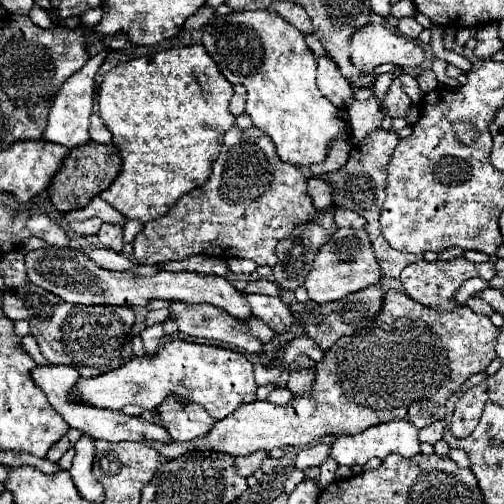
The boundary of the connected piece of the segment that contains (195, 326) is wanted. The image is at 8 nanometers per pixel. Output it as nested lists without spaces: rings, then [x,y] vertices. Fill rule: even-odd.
[[[170,302],[170,318],[178,324],[178,330],[196,338],[216,338],[228,344],[236,344],[242,350],[258,354],[262,342],[226,310],[212,304],[188,306],[188,302]]]

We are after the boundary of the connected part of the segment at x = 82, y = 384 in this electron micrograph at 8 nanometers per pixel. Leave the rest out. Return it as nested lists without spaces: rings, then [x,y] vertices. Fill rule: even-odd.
[[[172,340],[154,356],[146,354],[142,358],[132,358],[118,370],[96,378],[82,376],[80,382],[76,382],[76,390],[72,390],[72,398],[92,408],[120,410],[126,404],[138,404],[140,408],[156,410],[168,394],[180,394],[186,400],[204,406],[212,418],[222,420],[240,404],[254,402],[256,388],[258,386],[254,382],[252,362],[248,362],[244,354],[210,344]]]

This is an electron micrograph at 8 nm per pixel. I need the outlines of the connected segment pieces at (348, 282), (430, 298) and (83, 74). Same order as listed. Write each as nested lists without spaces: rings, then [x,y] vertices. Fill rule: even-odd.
[[[338,228],[332,238],[320,248],[312,262],[312,270],[306,276],[306,290],[310,300],[318,304],[328,304],[334,300],[344,298],[346,294],[354,294],[358,290],[364,290],[366,286],[380,284],[382,272],[376,262],[370,238],[366,230],[352,230],[352,228]]]
[[[454,258],[454,260],[434,260],[434,262],[414,262],[408,264],[402,274],[400,274],[400,282],[404,292],[414,298],[416,302],[420,302],[422,306],[446,306],[454,300],[454,294],[458,292],[458,288],[462,286],[462,282],[466,282],[468,278],[484,278],[490,280],[496,274],[496,266],[492,262],[484,262],[484,264],[474,264],[468,262],[466,258]]]
[[[108,50],[98,52],[96,56],[92,56],[76,74],[72,74],[60,88],[60,92],[56,94],[56,100],[50,108],[50,118],[48,118],[48,128],[44,132],[44,140],[48,142],[56,142],[62,144],[66,148],[74,148],[80,146],[84,142],[90,140],[88,136],[88,118],[92,114],[92,102],[94,102],[94,76],[98,72],[98,68],[102,66],[104,58],[108,56]]]

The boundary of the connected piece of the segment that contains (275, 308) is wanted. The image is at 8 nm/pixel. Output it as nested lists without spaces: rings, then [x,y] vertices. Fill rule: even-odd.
[[[242,292],[244,298],[248,300],[252,314],[266,322],[274,332],[284,332],[292,324],[290,310],[280,298],[270,298],[270,296],[260,296],[260,294],[246,294]]]

